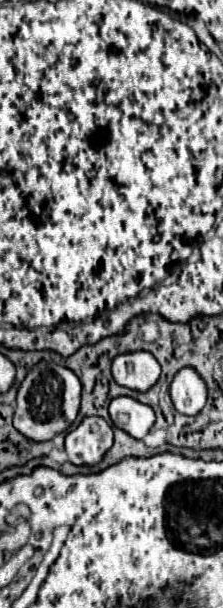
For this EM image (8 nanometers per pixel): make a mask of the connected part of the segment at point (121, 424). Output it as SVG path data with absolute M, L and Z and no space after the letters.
M131 397L113 399L109 405L109 415L113 425L133 439L143 439L155 423L155 411Z

